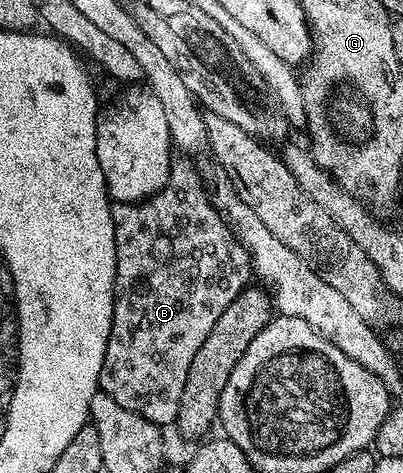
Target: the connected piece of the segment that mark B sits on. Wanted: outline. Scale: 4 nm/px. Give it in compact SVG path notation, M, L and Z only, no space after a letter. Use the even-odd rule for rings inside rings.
M177 162L170 166L169 184L162 191L157 192L150 199L144 200L140 205L117 205L113 207L115 249L117 250L117 272L113 286L113 324L109 334L109 344L103 357L99 387L115 401L119 401L119 405L123 405L123 409L131 409L142 415L147 421L158 425L176 424L179 401L183 397L183 385L187 385L187 372L191 369L191 361L195 361L195 353L199 353L203 341L207 341L211 329L215 329L215 321L219 321L223 309L227 309L227 305L231 305L231 301L235 301L235 297L239 297L239 293L250 286L251 283L251 260L248 250L231 230L230 224L223 218L222 212L218 208L217 211L213 208L208 193L201 188L201 179L197 176L196 169L189 163Z

